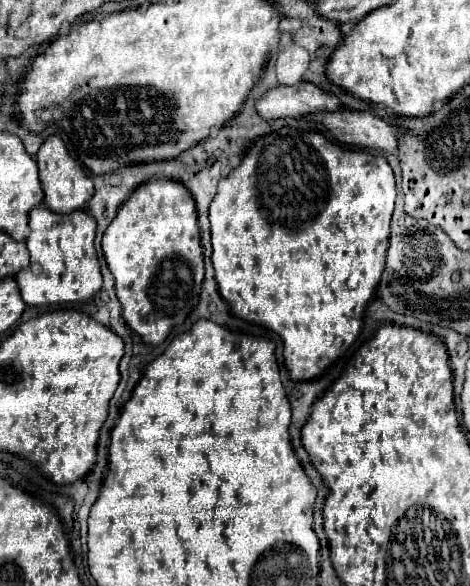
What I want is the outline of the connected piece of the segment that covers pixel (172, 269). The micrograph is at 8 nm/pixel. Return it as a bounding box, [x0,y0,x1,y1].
[101,178,203,344]

